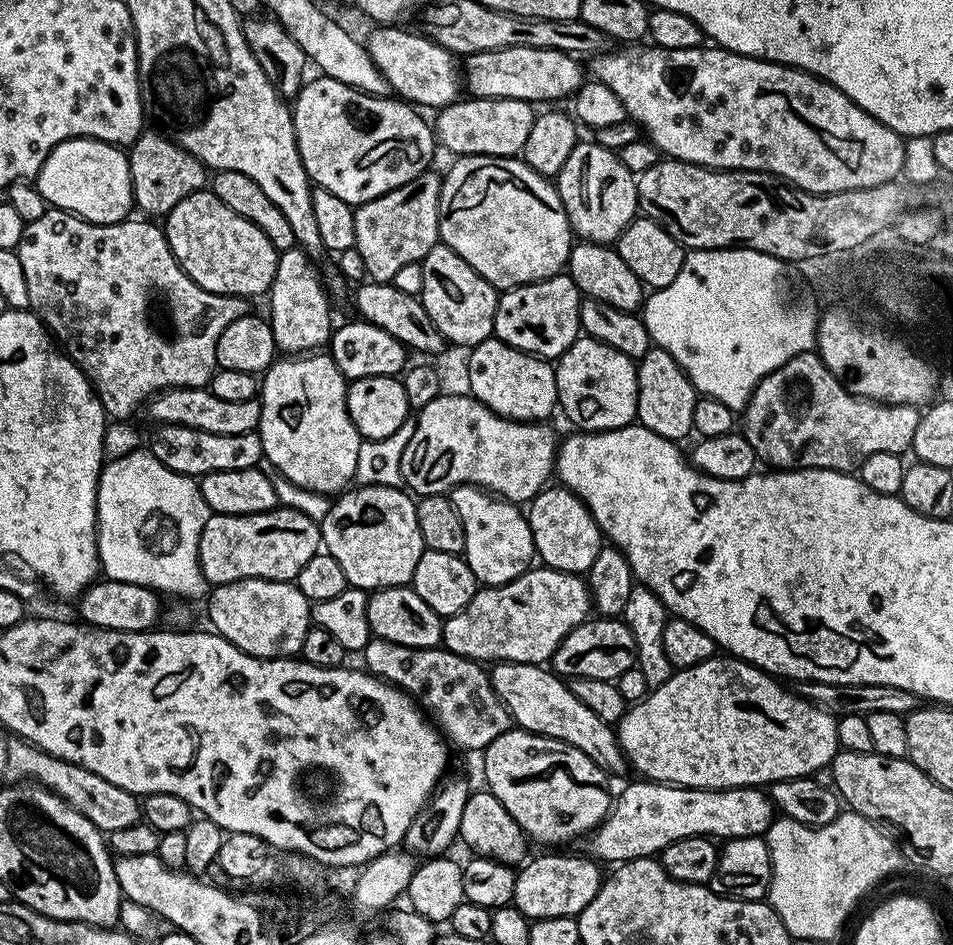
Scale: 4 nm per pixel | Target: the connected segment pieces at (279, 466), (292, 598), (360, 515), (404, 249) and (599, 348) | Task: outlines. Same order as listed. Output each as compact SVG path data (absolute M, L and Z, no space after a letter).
M288 354L273 360L272 367L263 373L262 383L258 388L260 402L258 431L264 458L276 467L277 473L294 486L312 492L340 494L356 480L362 437L354 422L350 422L350 414L346 410L348 385L349 381L344 379L331 355L328 354Z
M235 580L229 584L218 584L211 589L210 595L207 597L208 600L208 616L212 619L211 627L222 638L226 638L230 643L233 644L238 650L242 650L246 654L251 656L258 656L262 660L270 660L273 658L292 658L299 653L300 647L302 646L302 638L306 638L308 629L312 624L312 609L310 607L310 601L305 598L302 594L302 590L296 588L295 583L287 580Z
M366 484L353 487L337 495L331 501L329 512L319 521L323 551L329 552L334 562L342 566L342 574L346 574L351 587L379 590L411 585L414 566L418 566L418 558L422 558L426 549L422 542L422 530L418 530L416 500L407 491L400 491L399 487L386 485Z
M429 170L355 209L355 248L358 254L362 254L364 271L369 281L377 284L391 282L402 266L421 263L440 240L441 183L441 173Z
M581 335L555 361L556 398L559 411L568 415L572 424L585 433L609 432L615 428L625 428L636 420L636 403L638 402L638 382L636 381L636 364L626 354L593 340L591 336Z

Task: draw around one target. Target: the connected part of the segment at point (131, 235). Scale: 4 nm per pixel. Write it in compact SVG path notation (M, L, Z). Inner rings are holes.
M49 207L44 211L48 212L34 217L33 220L31 217L25 223L20 244L15 249L18 258L22 262L22 271L26 274L26 290L30 293L28 308L40 317L45 328L58 341L59 347L84 371L86 378L95 388L97 396L100 397L105 413L112 420L128 420L139 408L141 411L145 402L151 400L156 393L162 392L166 388L205 387L208 381L212 379L212 373L218 367L216 363L216 343L222 334L222 330L226 330L226 326L230 326L230 322L234 322L239 316L249 315L249 301L243 296L219 296L195 284L184 273L182 266L174 258L168 240L164 236L163 227L151 219L139 218L140 220L135 220L135 218L129 218L119 220L117 224L92 224L90 221L84 220L80 216L73 216L72 213L64 212L60 208ZM155 292L161 292L162 295L168 296L168 308L172 311L172 324L176 327L177 334L180 335L177 340L167 340L162 333L152 332L151 326L148 325L148 303L151 302L152 295Z

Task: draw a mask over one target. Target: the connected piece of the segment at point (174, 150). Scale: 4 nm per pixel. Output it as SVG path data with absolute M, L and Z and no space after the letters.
M159 130L141 132L140 137L127 149L126 155L135 207L141 208L144 211L141 213L148 218L167 217L168 212L182 202L182 198L201 191L210 180L209 169L203 162Z

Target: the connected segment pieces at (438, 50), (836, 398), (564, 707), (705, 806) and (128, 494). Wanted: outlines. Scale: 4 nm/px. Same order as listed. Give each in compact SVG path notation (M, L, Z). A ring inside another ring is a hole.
M376 26L371 29L372 37L366 40L366 47L374 66L378 66L386 78L389 89L413 106L425 104L431 110L439 110L453 104L462 92L457 57L419 31L407 32L406 29L404 26Z
M815 351L800 352L778 370L766 374L752 391L748 405L742 410L742 434L756 451L757 457L776 470L793 468L825 468L835 472L855 473L870 454L894 452L904 454L911 449L914 430L922 415L919 407L911 404L876 404L846 391L844 384L822 362Z
M501 660L491 665L490 677L492 689L508 708L508 715L517 729L566 742L582 750L582 754L603 768L605 773L612 774L626 768L624 752L613 725L602 722L598 714L592 713L583 702L578 702L571 687L555 672L539 664Z
M643 778L637 781L615 793L608 817L591 833L587 851L597 861L609 860L609 865L615 866L634 858L656 858L666 846L691 836L720 836L721 841L764 836L774 819L771 799L765 793L763 796L760 793L763 791L756 786L681 788L679 784L662 784Z
M137 450L126 454L126 458L108 460L100 469L96 491L96 549L100 551L103 575L109 580L153 588L161 594L169 592L172 598L184 602L203 597L210 585L200 569L198 546L209 515L210 509L206 498L202 498L199 483L193 477L162 466L152 452Z

